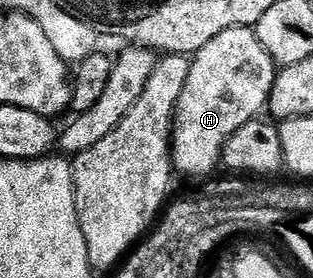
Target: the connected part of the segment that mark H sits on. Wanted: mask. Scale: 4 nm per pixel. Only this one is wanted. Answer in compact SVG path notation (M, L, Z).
M248 28L224 30L224 34L216 34L216 38L212 38L212 42L208 42L208 46L204 46L199 52L193 53L188 70L188 82L185 84L184 90L180 90L180 98L176 102L176 110L174 111L174 127L170 134L170 155L173 171L175 173L183 172L186 176L212 175L214 167L217 169L222 163L222 151L228 142L228 138L232 138L232 134L236 134L236 130L240 130L240 126L244 126L250 120L259 119L263 115L264 109L270 102L270 91L274 85L275 75L276 66L272 62L272 58L266 53L264 46L260 46L254 31Z

